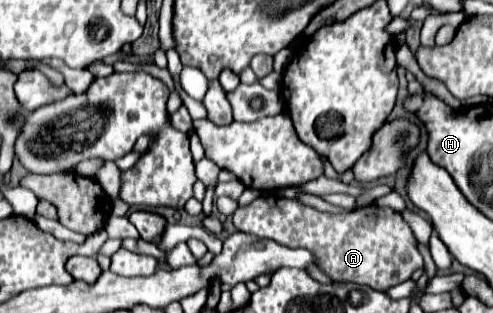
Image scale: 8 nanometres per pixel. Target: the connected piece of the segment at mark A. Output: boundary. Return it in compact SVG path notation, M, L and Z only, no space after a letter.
M265 196L253 200L249 206L239 206L233 214L233 224L241 232L271 238L283 246L311 250L315 262L319 262L319 270L333 282L357 282L385 292L387 288L409 280L415 270L423 268L423 258L417 252L417 240L409 224L399 212L375 204L331 216L297 200Z

